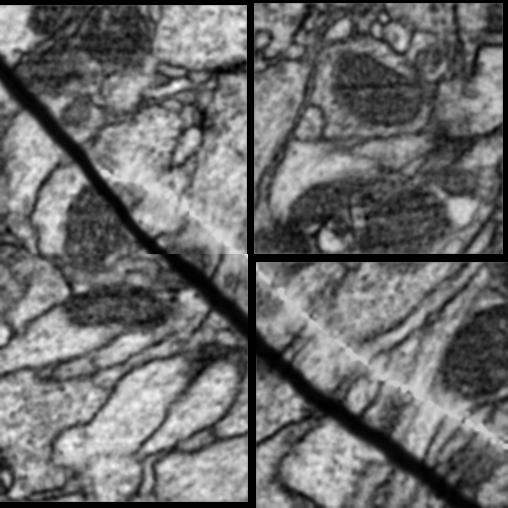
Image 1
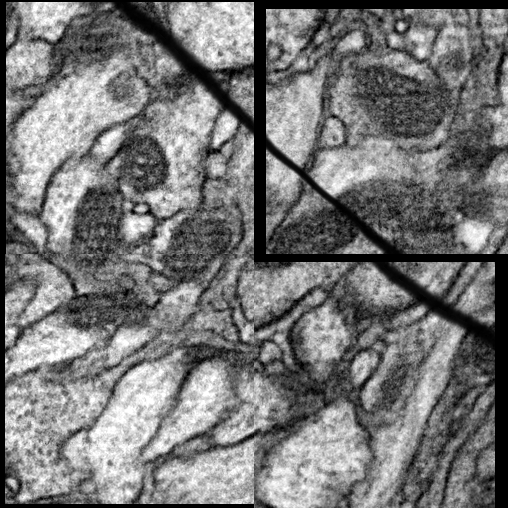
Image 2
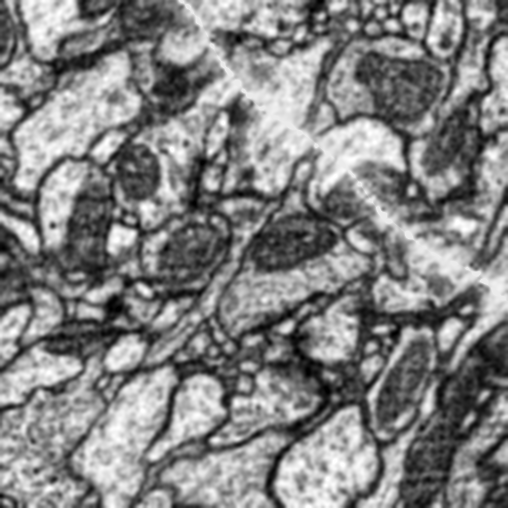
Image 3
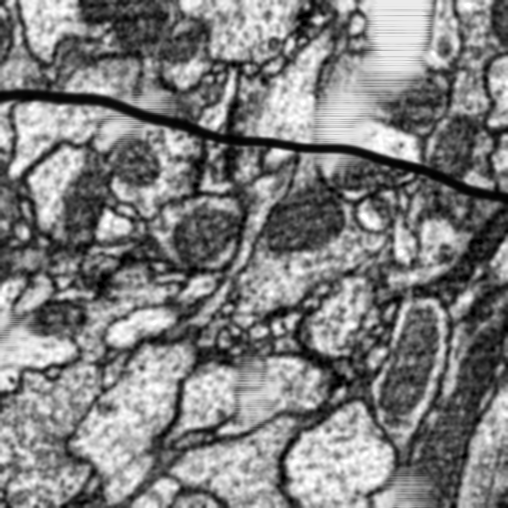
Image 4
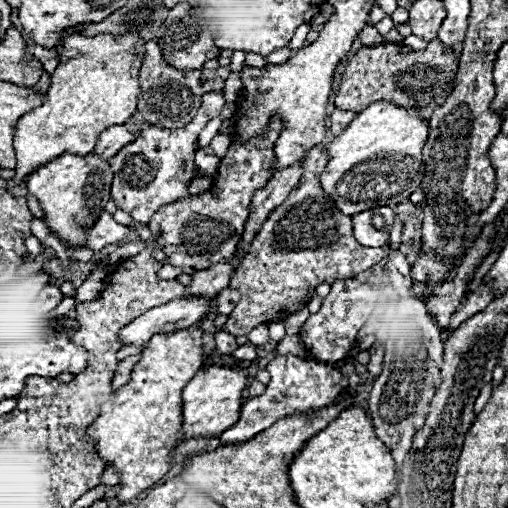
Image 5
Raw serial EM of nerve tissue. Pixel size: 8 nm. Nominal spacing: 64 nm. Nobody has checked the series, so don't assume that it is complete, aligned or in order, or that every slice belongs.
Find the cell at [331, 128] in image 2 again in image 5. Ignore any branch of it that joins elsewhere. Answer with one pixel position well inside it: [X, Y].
[339, 119]

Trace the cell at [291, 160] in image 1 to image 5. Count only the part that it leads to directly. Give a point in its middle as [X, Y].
[377, 162]

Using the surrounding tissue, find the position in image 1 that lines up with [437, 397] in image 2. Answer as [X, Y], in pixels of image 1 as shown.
[437, 426]

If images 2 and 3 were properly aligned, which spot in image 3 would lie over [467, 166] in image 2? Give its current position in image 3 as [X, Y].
[452, 157]

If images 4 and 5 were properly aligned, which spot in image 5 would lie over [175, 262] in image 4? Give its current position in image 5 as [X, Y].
[171, 266]

